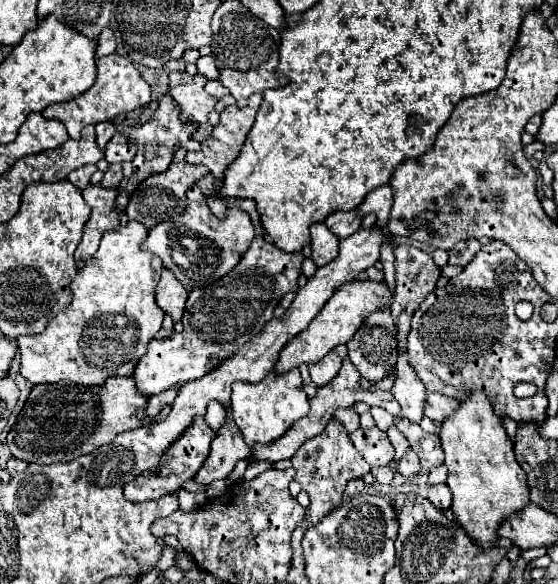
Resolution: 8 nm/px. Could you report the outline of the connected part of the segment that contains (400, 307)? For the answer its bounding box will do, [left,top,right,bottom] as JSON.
[392,245,440,351]

